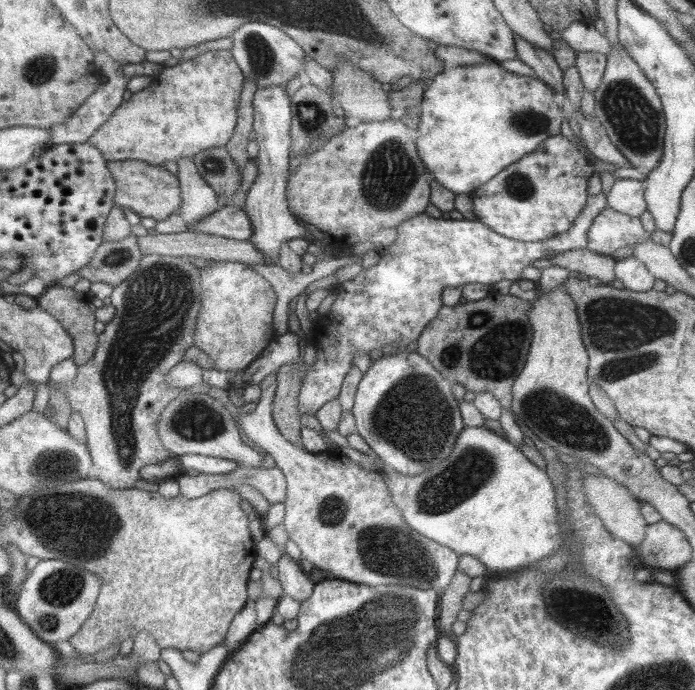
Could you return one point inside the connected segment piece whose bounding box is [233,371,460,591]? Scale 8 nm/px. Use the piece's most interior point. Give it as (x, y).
(341, 515)

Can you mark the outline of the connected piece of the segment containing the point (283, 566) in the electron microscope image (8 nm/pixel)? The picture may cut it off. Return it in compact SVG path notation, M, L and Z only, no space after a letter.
M286 553L280 556L277 563L279 570L279 581L283 586L285 596L300 602L310 598L315 582L304 573L300 561L295 561Z

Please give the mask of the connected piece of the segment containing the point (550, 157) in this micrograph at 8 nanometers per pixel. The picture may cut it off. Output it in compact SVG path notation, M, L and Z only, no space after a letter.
M563 135L549 136L534 152L501 170L488 182L472 192L473 209L477 221L486 224L494 232L522 242L540 242L556 234L566 232L582 213L587 203L588 179L593 175L593 166L578 151L572 141Z

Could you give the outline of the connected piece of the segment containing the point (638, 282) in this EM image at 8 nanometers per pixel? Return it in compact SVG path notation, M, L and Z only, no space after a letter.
M632 256L616 260L615 275L625 288L631 291L646 292L652 290L655 285L655 276L646 265Z

